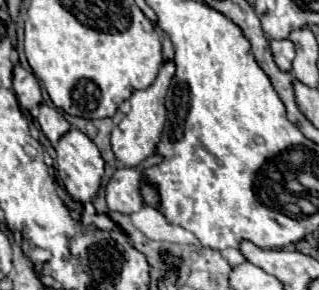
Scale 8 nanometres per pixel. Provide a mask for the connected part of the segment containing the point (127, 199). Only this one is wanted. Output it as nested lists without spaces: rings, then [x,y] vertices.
[[[154,155],[140,163],[138,168],[118,168],[106,184],[106,202],[110,210],[132,214],[144,206],[140,194],[140,170],[160,164],[162,157]]]

